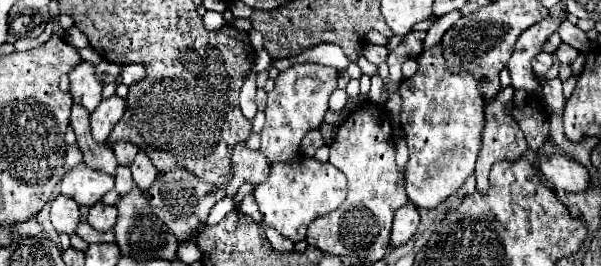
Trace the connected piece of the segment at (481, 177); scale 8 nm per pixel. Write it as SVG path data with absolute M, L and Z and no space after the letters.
M506 86L498 92L498 96L490 104L486 104L486 126L484 126L484 132L482 132L482 150L478 154L476 172L474 172L476 182L478 182L476 190L480 194L486 194L486 190L488 190L488 172L490 172L494 162L498 162L498 160L518 160L518 158L526 156L528 150L530 150L518 122L508 114L508 108L510 108L512 100L514 100L514 88Z

